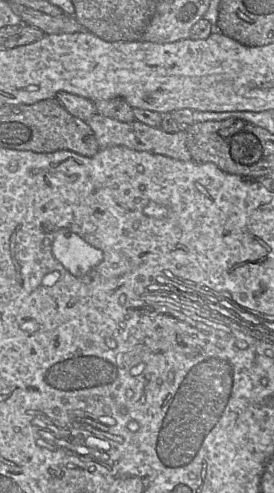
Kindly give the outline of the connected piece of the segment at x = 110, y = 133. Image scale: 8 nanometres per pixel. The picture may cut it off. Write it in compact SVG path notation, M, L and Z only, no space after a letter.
M94 113L86 122L92 129L100 149L125 146L135 151L146 151L180 161L192 160L192 156L186 146L186 131L182 127L176 133L167 133L159 127L148 126L136 119L125 123L99 113Z

